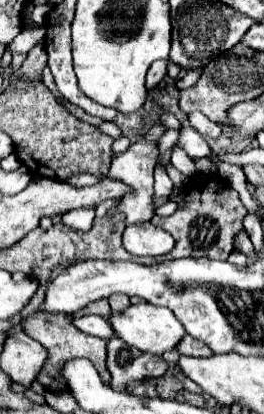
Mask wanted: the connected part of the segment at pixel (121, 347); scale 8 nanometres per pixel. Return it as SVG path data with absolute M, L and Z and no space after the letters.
M113 337L107 345L107 369L111 373L113 389L127 389L129 383L141 379L155 379L165 375L167 363L159 355L141 353L125 345L125 341Z

